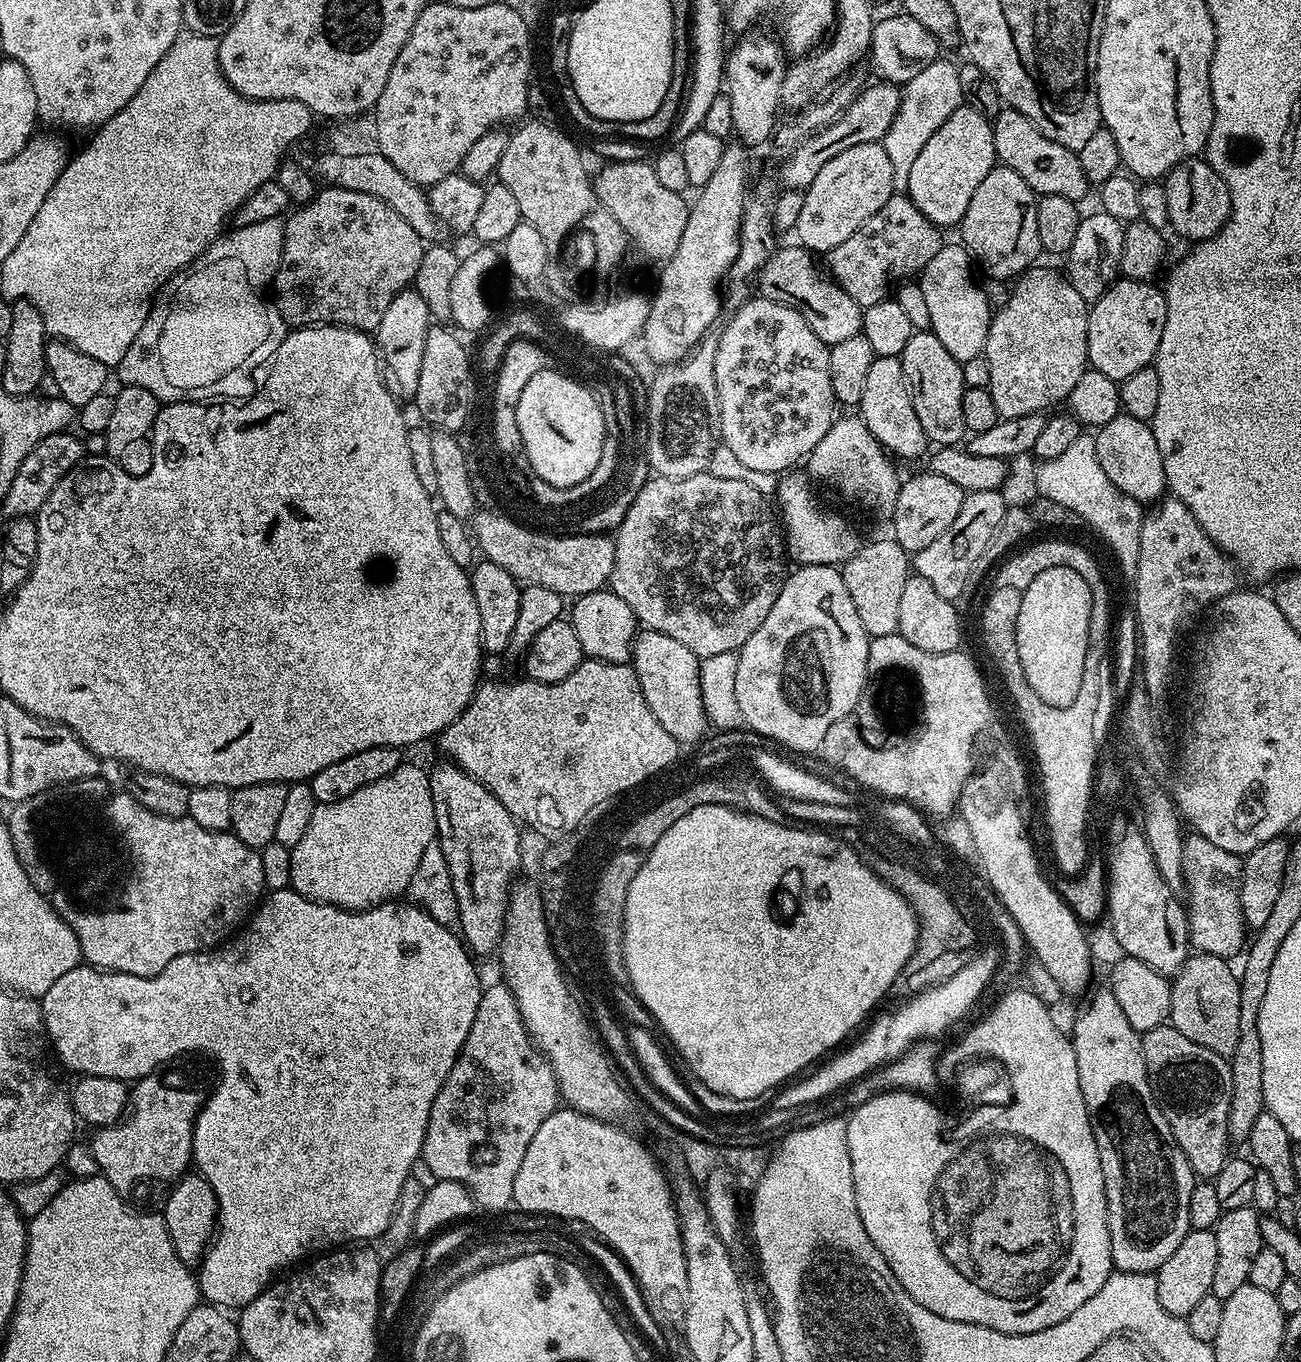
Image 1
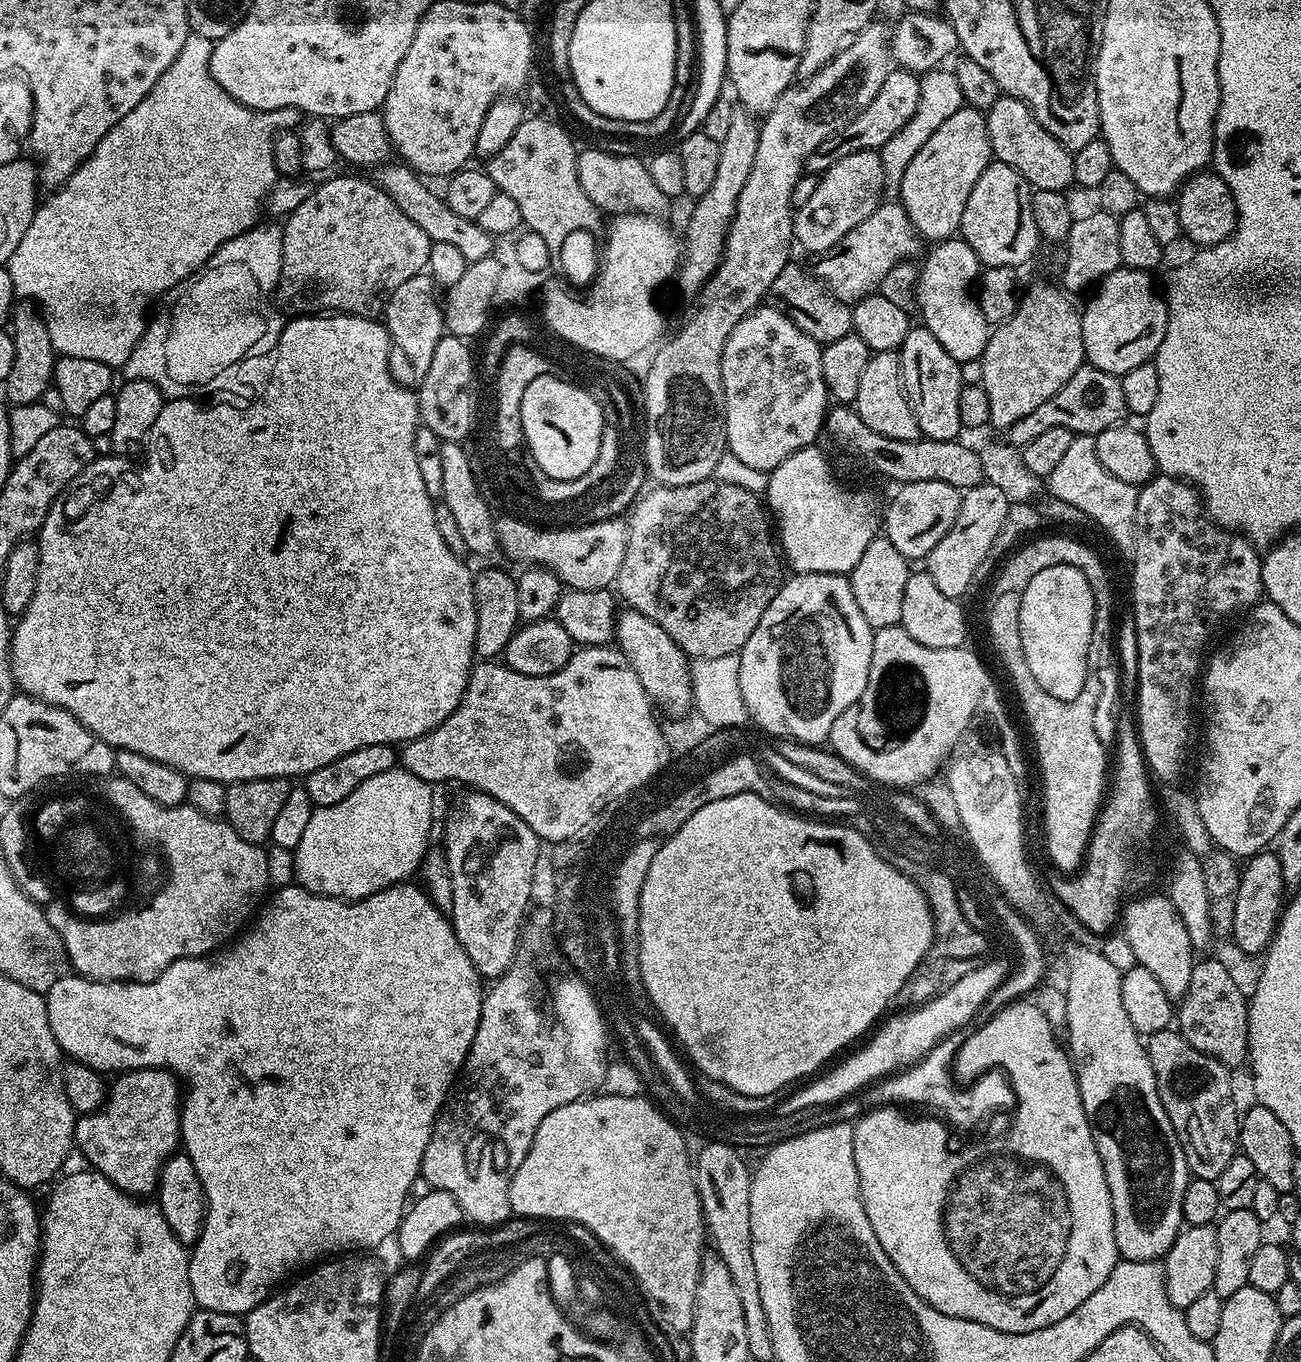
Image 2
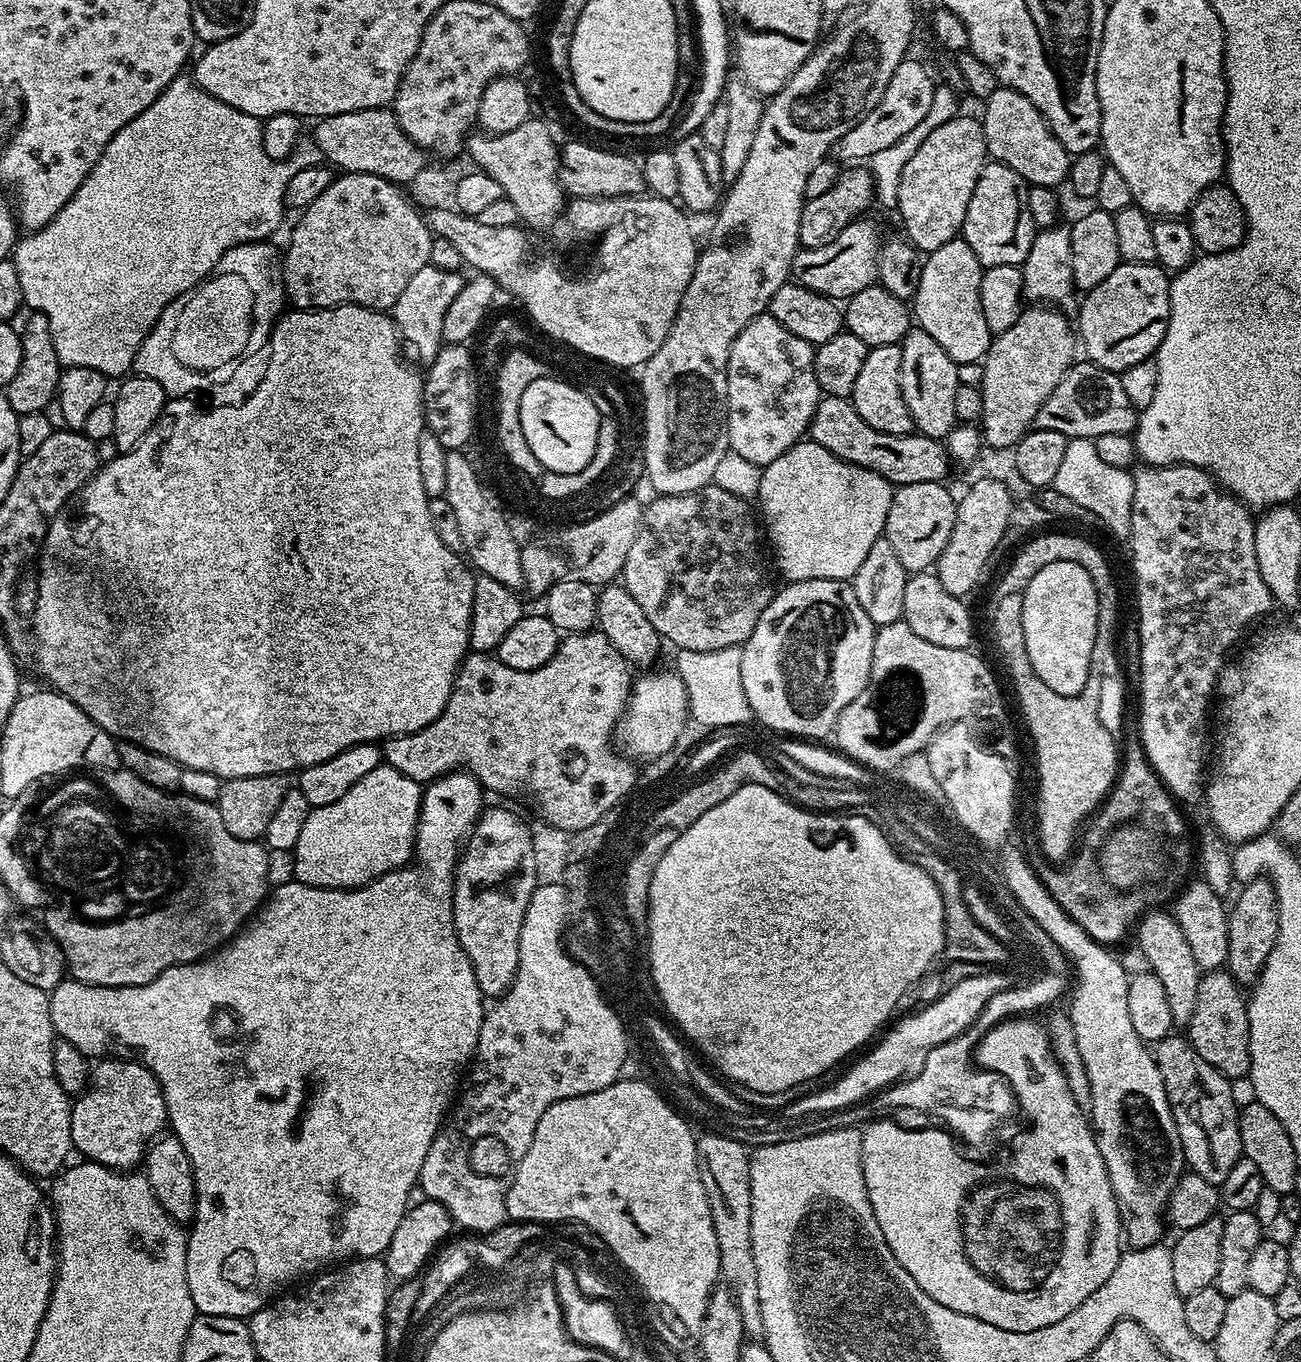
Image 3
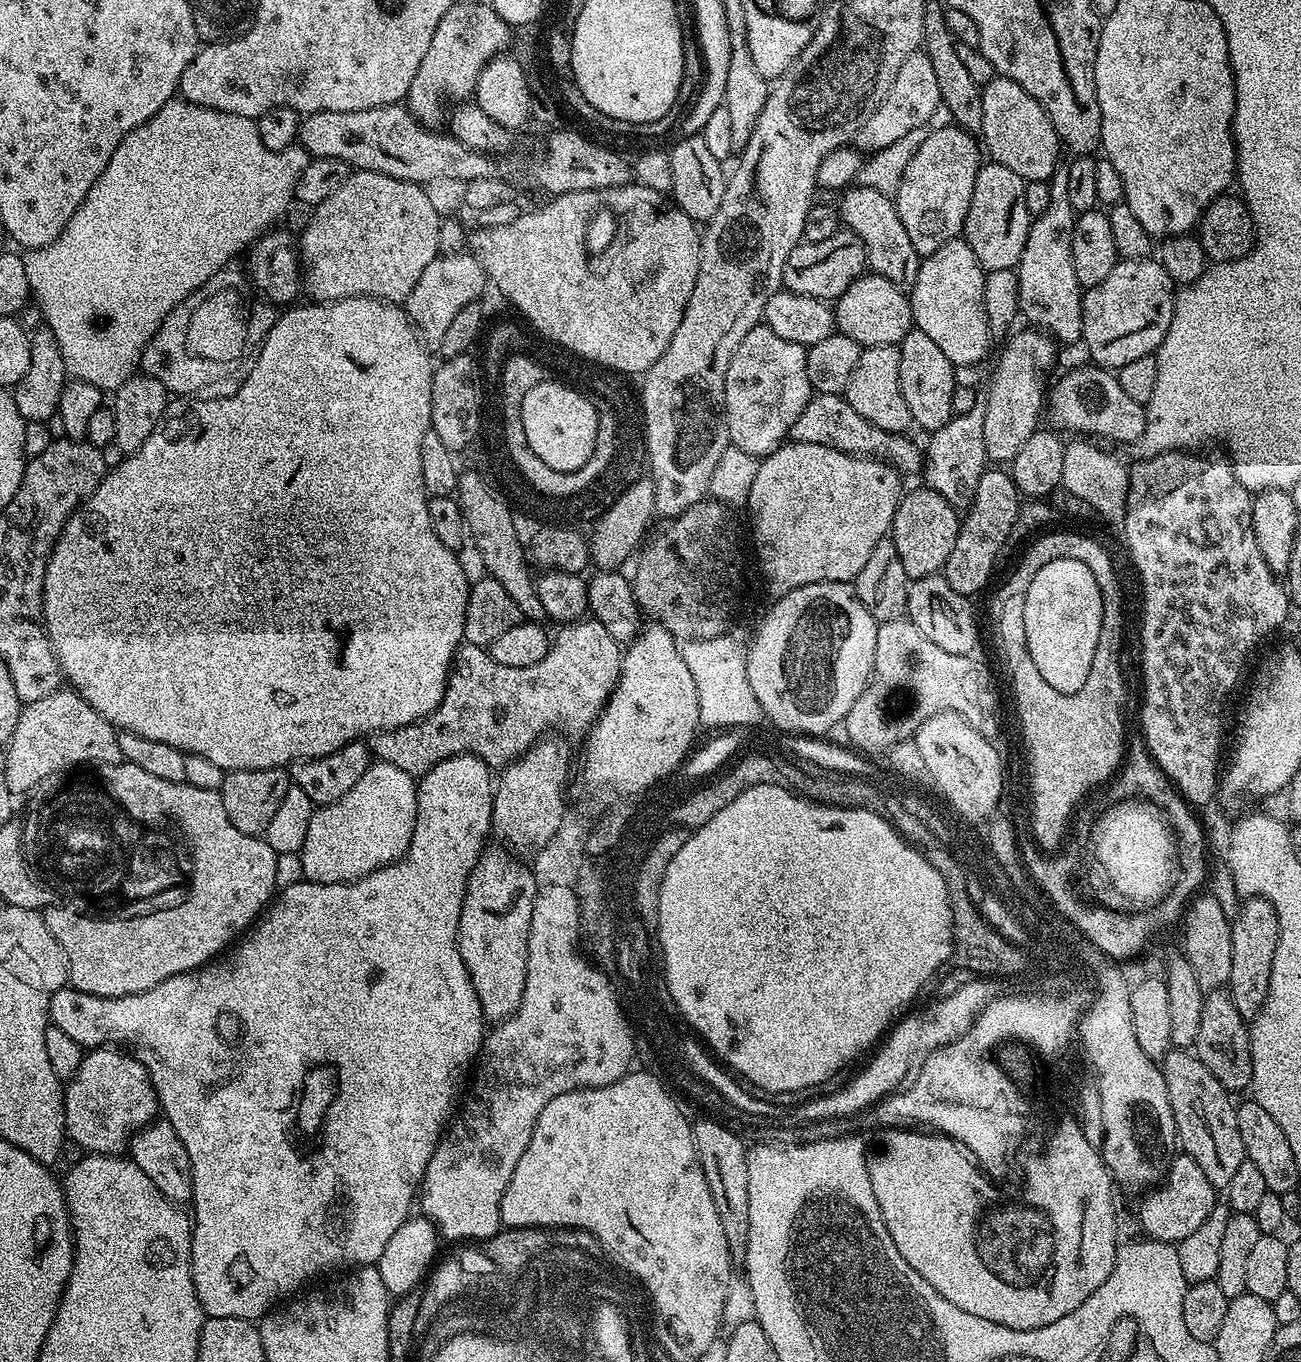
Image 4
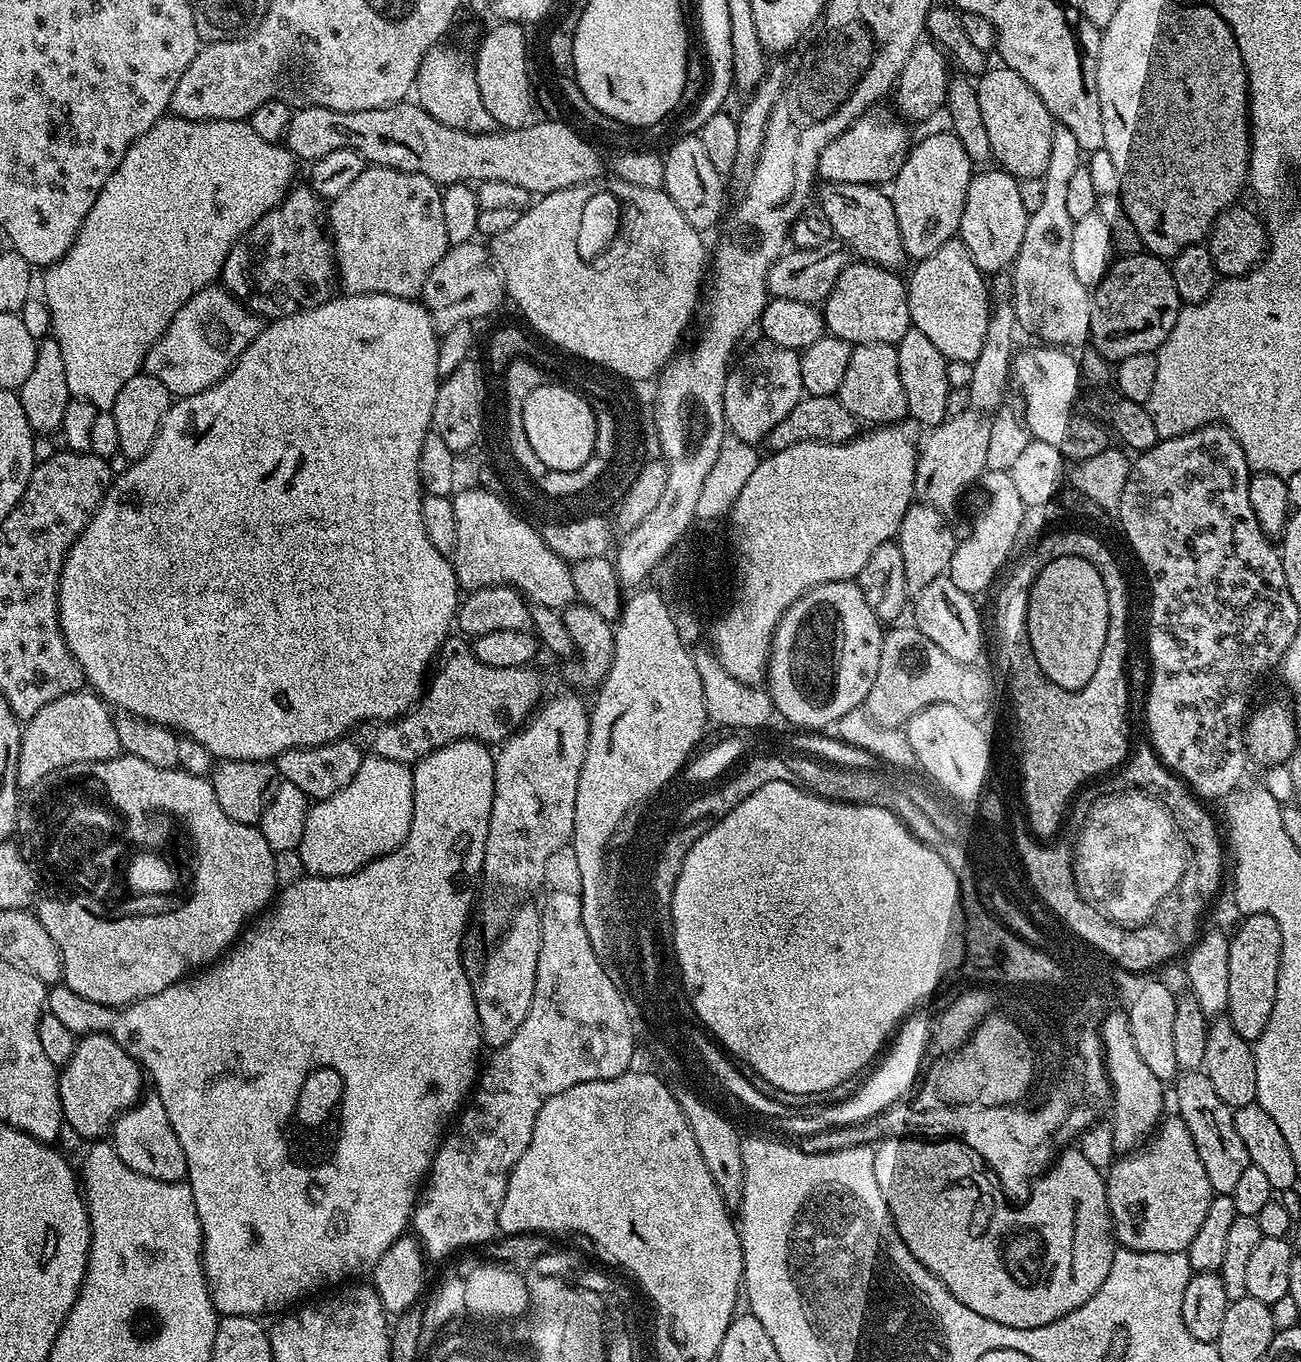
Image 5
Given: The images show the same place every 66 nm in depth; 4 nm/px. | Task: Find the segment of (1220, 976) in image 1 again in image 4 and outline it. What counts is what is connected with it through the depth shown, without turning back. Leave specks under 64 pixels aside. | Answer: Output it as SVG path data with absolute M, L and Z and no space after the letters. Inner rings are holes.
M1227 991L1209 992L1204 997L1202 1022L1198 1022L1198 1038L1194 1045L1194 1054L1222 1082L1230 1094L1237 1094L1252 1086L1252 1037L1249 1025L1238 1014L1231 995Z

